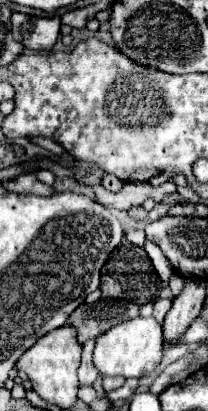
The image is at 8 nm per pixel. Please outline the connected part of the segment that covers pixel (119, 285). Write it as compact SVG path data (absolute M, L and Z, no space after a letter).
M122 242L118 248L112 250L110 258L102 268L102 282L100 282L102 298L120 298L136 304L146 304L146 302L154 302L160 290L162 290L162 282L144 248L138 248L130 242Z

